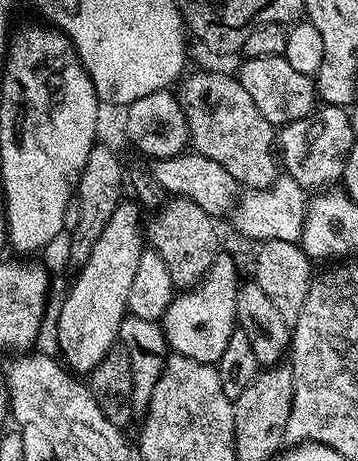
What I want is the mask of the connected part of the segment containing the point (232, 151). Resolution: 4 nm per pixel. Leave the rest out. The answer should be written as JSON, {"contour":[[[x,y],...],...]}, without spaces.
{"contour":[[[201,70],[187,78],[180,83],[182,86],[179,99],[185,113],[186,127],[189,129],[188,145],[196,153],[223,164],[223,168],[231,172],[238,184],[252,190],[266,190],[279,176],[279,158],[275,153],[275,128],[265,119],[263,112],[259,112],[255,100],[251,100],[249,93],[244,90],[240,77],[233,75],[232,78],[231,75],[220,74],[217,70]]]}

